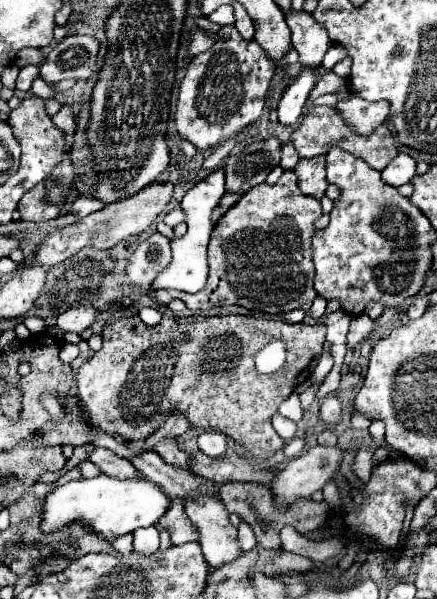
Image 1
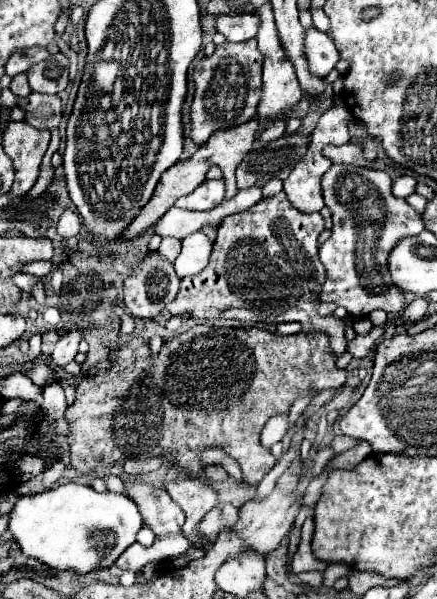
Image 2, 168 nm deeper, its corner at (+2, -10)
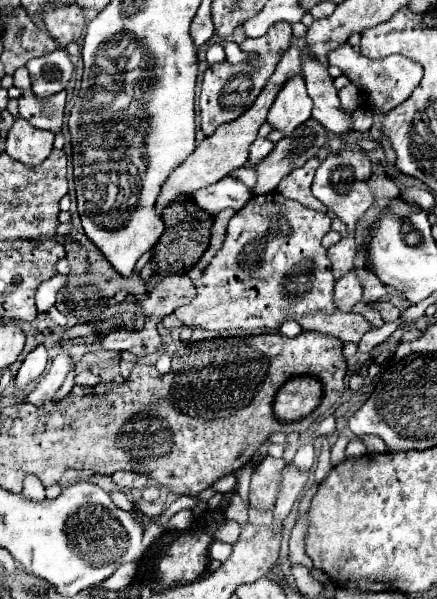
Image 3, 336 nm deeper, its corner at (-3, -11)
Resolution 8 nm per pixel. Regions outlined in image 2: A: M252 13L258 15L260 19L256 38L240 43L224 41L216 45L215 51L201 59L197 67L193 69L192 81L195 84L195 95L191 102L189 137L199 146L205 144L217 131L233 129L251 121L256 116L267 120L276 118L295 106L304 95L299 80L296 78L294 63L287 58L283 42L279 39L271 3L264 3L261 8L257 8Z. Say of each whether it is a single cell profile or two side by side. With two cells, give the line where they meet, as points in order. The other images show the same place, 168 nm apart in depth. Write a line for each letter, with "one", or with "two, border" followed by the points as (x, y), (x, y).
A: two, border (256, 38), (257, 48), (262, 57), (262, 93), (257, 105), (258, 115)

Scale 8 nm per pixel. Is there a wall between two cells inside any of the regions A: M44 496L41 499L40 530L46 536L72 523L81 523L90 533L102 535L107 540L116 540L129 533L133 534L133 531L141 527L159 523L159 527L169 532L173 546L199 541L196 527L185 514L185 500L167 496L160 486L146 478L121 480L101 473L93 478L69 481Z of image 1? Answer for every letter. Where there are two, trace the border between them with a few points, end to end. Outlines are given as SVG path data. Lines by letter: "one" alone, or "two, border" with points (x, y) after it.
A: two, border (170, 496), (168, 506), (156, 521), (157, 523)

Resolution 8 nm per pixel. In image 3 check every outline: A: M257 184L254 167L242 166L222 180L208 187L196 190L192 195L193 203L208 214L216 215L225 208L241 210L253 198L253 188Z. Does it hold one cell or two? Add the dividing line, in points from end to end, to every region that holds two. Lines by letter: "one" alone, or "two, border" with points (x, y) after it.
A: two, border (232, 174), (243, 183), (252, 193)

